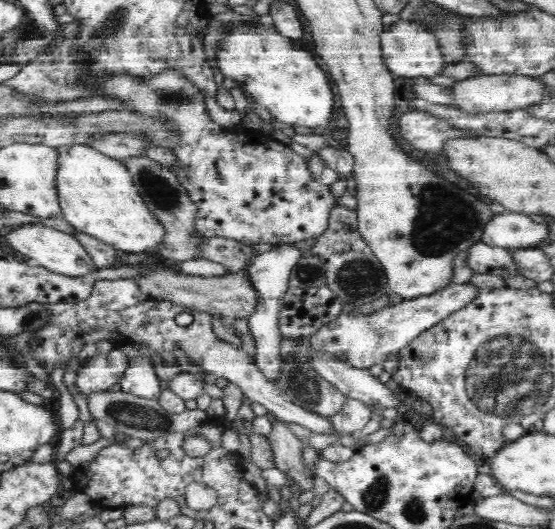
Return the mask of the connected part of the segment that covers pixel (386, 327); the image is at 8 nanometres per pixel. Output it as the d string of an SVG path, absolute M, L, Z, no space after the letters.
M461 282L432 295L411 300L404 299L396 305L386 306L381 311L369 315L356 315L350 312L354 308L346 306L339 318L309 337L310 347L336 358L339 352L342 352L347 363L356 368L370 368L383 364L388 356L396 354L407 346L423 330L435 326L437 322L474 303L480 297L482 290L483 288L476 284Z

